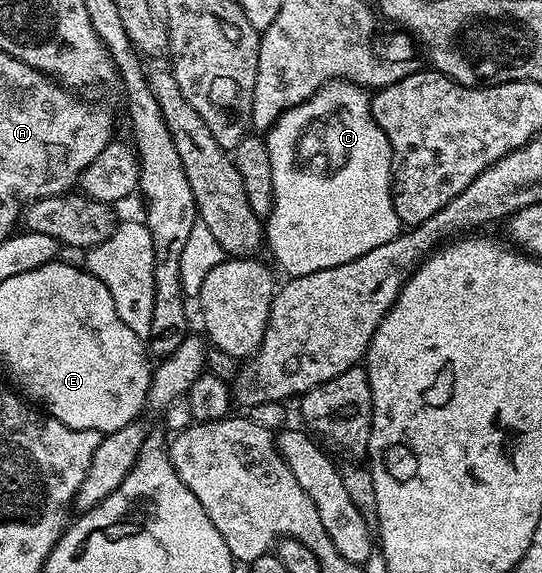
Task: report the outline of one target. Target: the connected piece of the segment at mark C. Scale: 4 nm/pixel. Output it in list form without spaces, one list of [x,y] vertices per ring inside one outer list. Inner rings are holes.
[[[331,80],[312,98],[295,106],[294,196],[282,200],[282,220],[278,220],[278,212],[270,212],[264,220],[265,247],[270,247],[287,277],[352,262],[352,258],[360,258],[360,254],[368,254],[368,250],[398,236],[400,221],[390,193],[394,155],[384,130],[372,118],[370,97],[367,89],[349,80]],[[314,114],[318,114],[318,126],[298,144],[296,130]]]

